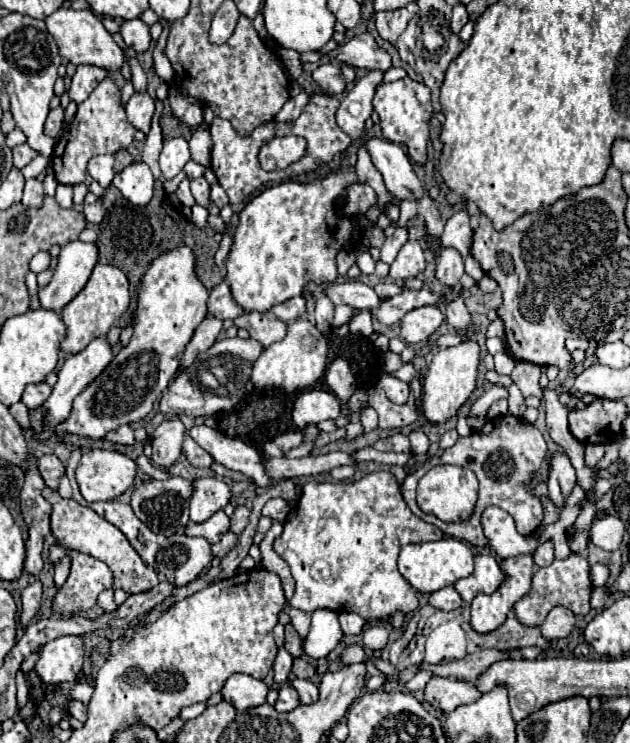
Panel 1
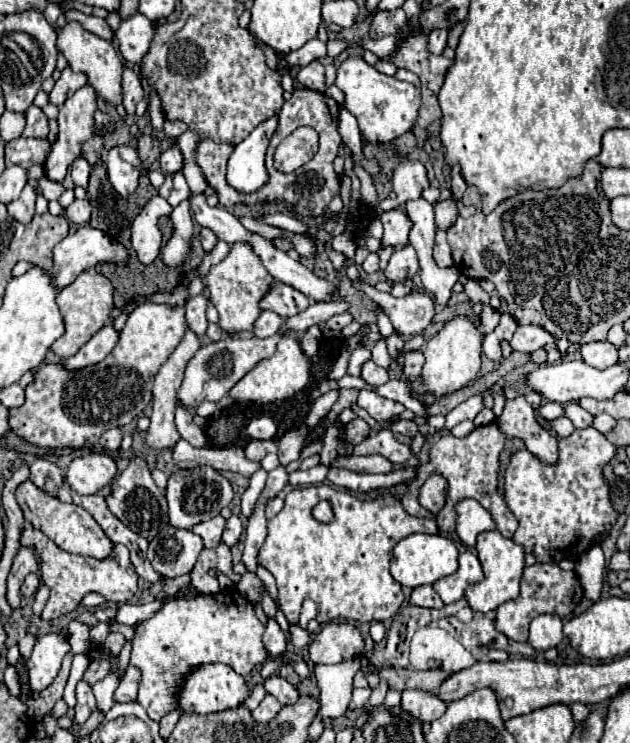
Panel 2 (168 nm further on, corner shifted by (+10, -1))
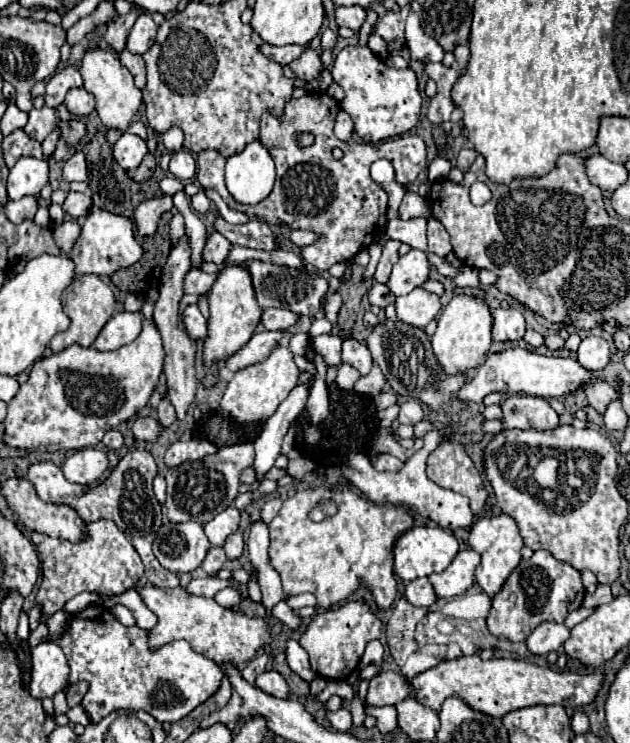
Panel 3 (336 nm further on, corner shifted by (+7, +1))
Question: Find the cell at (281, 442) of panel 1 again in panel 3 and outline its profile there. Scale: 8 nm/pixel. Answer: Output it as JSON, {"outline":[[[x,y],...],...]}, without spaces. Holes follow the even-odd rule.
{"outline":[[[251,442],[221,446],[217,454],[205,456],[197,462],[183,462],[181,466],[169,468],[167,480],[167,500],[165,510],[171,522],[199,522],[205,524],[215,518],[221,510],[229,508],[239,494],[239,476],[245,468],[253,464],[255,446]]]}

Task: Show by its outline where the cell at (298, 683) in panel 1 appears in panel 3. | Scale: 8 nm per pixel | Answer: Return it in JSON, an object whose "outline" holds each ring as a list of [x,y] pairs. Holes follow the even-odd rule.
{"outline":[[[269,670],[269,672],[263,672],[257,680],[255,680],[255,686],[275,698],[289,698],[289,686],[285,682],[285,678],[275,672],[275,670]]]}

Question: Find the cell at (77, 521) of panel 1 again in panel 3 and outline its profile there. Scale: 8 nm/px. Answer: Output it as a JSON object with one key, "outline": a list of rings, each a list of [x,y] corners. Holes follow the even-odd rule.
{"outline":[[[9,478],[3,482],[1,486],[3,490],[3,496],[7,498],[9,502],[9,508],[17,514],[19,522],[27,528],[33,528],[37,532],[43,532],[47,536],[55,536],[55,538],[63,538],[63,540],[69,540],[69,542],[81,542],[81,538],[85,538],[85,532],[83,528],[87,526],[87,522],[77,514],[77,510],[73,510],[71,506],[57,506],[57,504],[47,504],[43,502],[37,492],[35,492],[35,486],[25,480],[25,478]]]}

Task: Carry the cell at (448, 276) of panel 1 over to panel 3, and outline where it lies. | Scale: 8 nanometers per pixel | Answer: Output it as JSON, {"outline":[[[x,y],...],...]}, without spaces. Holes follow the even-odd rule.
{"outline":[[[429,218],[429,228],[427,228],[427,240],[429,240],[429,250],[435,252],[437,256],[447,256],[451,254],[451,242],[445,226],[437,218]]]}

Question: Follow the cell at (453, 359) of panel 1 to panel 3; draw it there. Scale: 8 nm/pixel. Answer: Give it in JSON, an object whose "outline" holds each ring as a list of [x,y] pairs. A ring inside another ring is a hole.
{"outline":[[[455,296],[437,320],[437,330],[431,338],[433,354],[445,374],[453,376],[459,372],[477,370],[485,360],[491,344],[491,312],[489,306],[475,296]]]}

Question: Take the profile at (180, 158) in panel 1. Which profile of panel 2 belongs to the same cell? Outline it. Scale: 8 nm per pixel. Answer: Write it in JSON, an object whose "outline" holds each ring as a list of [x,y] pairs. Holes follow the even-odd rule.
{"outline":[[[176,146],[168,148],[168,150],[160,156],[160,166],[162,166],[162,172],[164,172],[164,174],[174,174],[174,172],[182,170],[184,158],[182,158],[180,148],[176,148]]]}

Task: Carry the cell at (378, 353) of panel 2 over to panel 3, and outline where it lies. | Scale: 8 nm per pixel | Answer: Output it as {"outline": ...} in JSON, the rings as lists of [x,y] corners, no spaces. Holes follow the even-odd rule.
{"outline":[[[375,364],[373,368],[371,368],[371,372],[369,372],[369,376],[365,376],[365,378],[359,378],[357,380],[357,384],[355,384],[355,392],[359,392],[359,394],[367,394],[367,396],[377,396],[381,390],[383,390],[383,386],[385,386],[385,376],[381,374],[381,368]]]}

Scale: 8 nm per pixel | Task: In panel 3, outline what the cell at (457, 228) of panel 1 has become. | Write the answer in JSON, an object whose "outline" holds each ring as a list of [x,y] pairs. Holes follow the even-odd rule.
{"outline":[[[463,148],[463,150],[459,152],[459,156],[457,156],[457,168],[459,168],[463,174],[467,174],[467,172],[469,172],[469,166],[475,162],[475,158],[477,158],[477,152],[475,152],[473,148]]]}

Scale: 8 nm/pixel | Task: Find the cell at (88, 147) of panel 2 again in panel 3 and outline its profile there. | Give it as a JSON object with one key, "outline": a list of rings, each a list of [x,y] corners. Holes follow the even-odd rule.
{"outline":[[[71,120],[71,122],[59,122],[59,128],[61,128],[61,136],[67,140],[69,146],[77,146],[83,136],[87,134],[87,126],[83,120]]]}

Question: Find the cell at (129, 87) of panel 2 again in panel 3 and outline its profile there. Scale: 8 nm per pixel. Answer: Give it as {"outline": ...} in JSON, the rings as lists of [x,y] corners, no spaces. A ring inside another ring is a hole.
{"outline":[[[123,50],[119,54],[119,60],[135,76],[135,84],[145,84],[145,62],[141,56],[135,56],[129,50]]]}

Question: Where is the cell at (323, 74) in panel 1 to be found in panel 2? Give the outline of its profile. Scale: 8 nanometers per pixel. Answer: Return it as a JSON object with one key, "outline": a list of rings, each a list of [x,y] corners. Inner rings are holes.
{"outline":[[[314,60],[310,62],[308,66],[302,66],[296,74],[296,80],[304,86],[304,88],[310,88],[310,90],[316,90],[316,92],[324,92],[326,90],[326,84],[324,84],[324,66]]]}

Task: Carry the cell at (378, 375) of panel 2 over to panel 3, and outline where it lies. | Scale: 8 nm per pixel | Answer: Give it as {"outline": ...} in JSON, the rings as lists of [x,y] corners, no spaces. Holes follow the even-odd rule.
{"outline":[[[343,338],[343,362],[355,366],[361,376],[367,376],[373,366],[373,356],[369,354],[369,348],[359,344],[355,338]]]}

